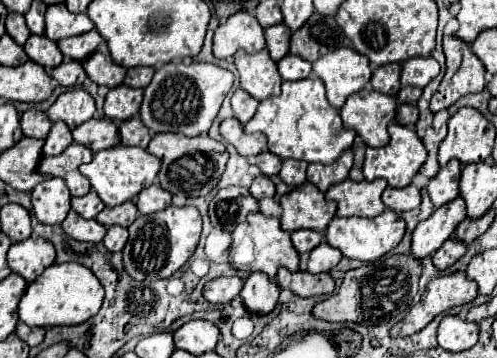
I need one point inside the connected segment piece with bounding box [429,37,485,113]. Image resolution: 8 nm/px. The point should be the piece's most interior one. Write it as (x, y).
(465, 74)

